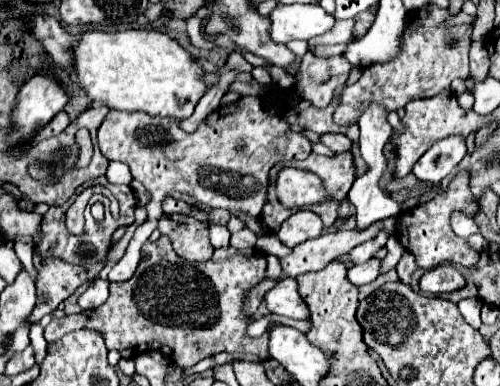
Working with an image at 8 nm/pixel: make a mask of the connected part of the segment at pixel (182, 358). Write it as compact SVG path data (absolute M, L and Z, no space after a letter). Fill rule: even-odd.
M161 236L157 242L147 240L141 248L141 262L133 278L123 284L111 284L109 298L99 308L53 318L45 328L45 340L57 342L73 330L93 328L103 332L107 350L117 350L121 358L159 350L181 368L189 368L215 352L251 352L267 360L267 334L261 338L247 338L245 328L251 320L241 314L243 296L265 278L265 266L265 254L253 248L215 248L207 262L191 264L175 254L167 236Z

